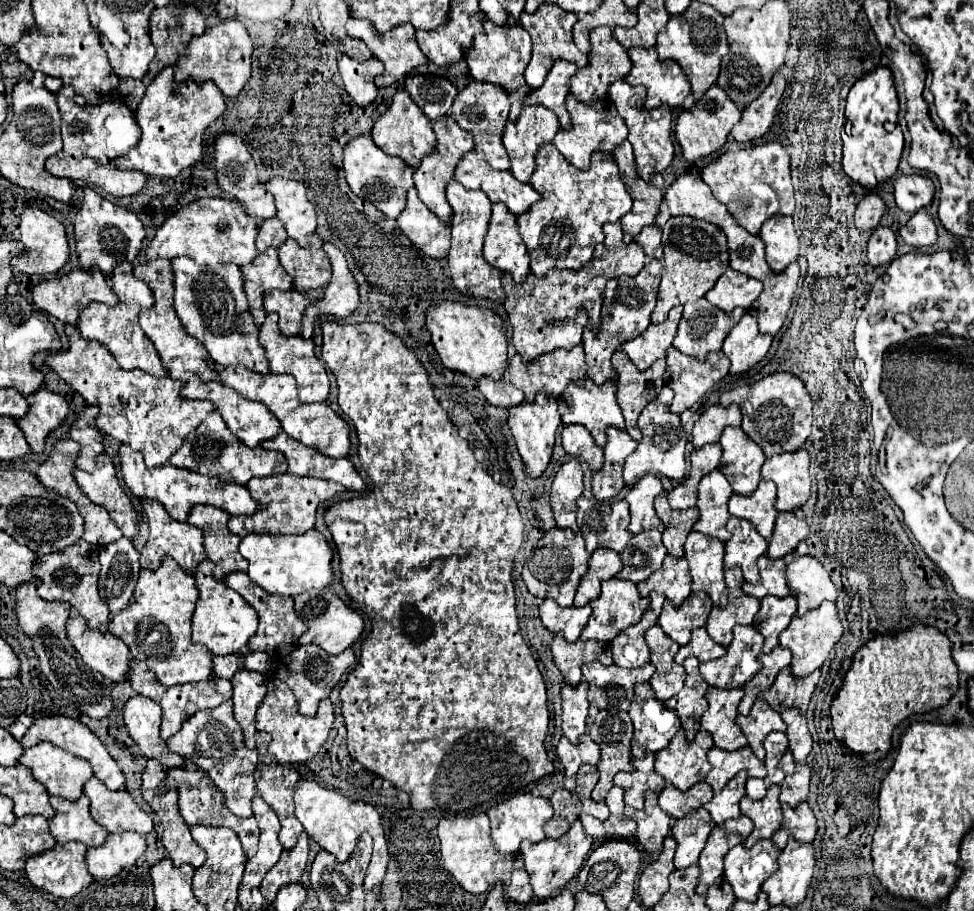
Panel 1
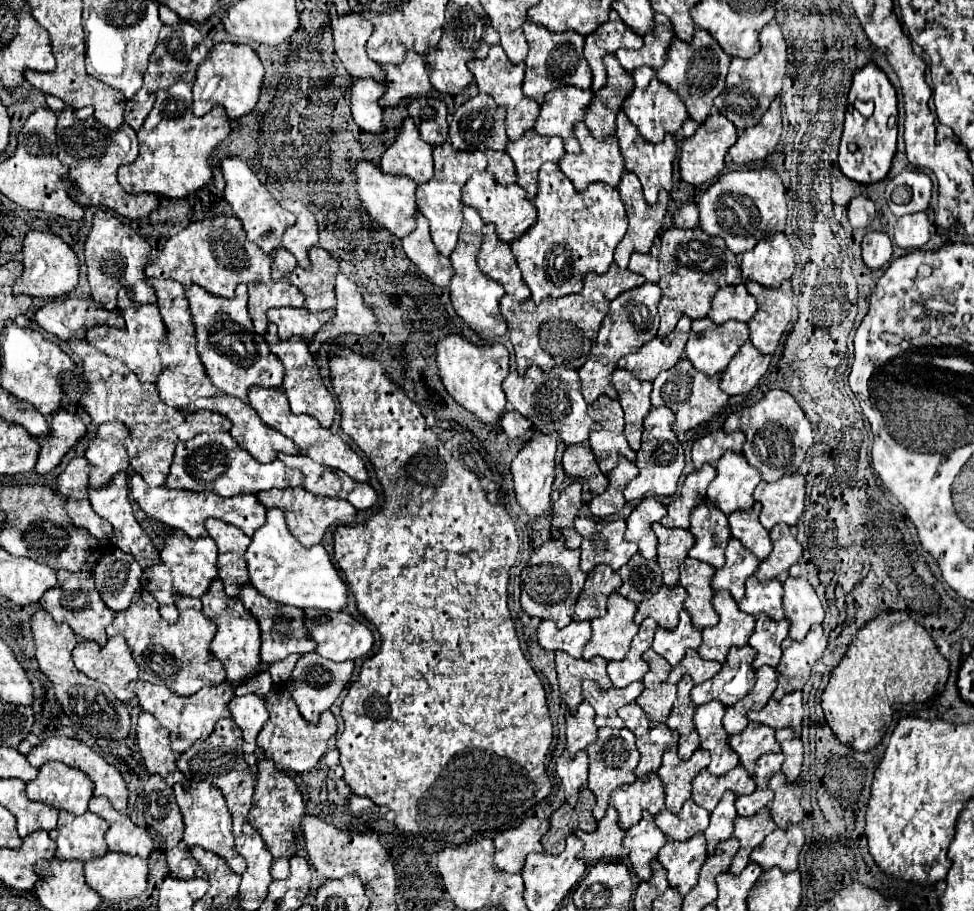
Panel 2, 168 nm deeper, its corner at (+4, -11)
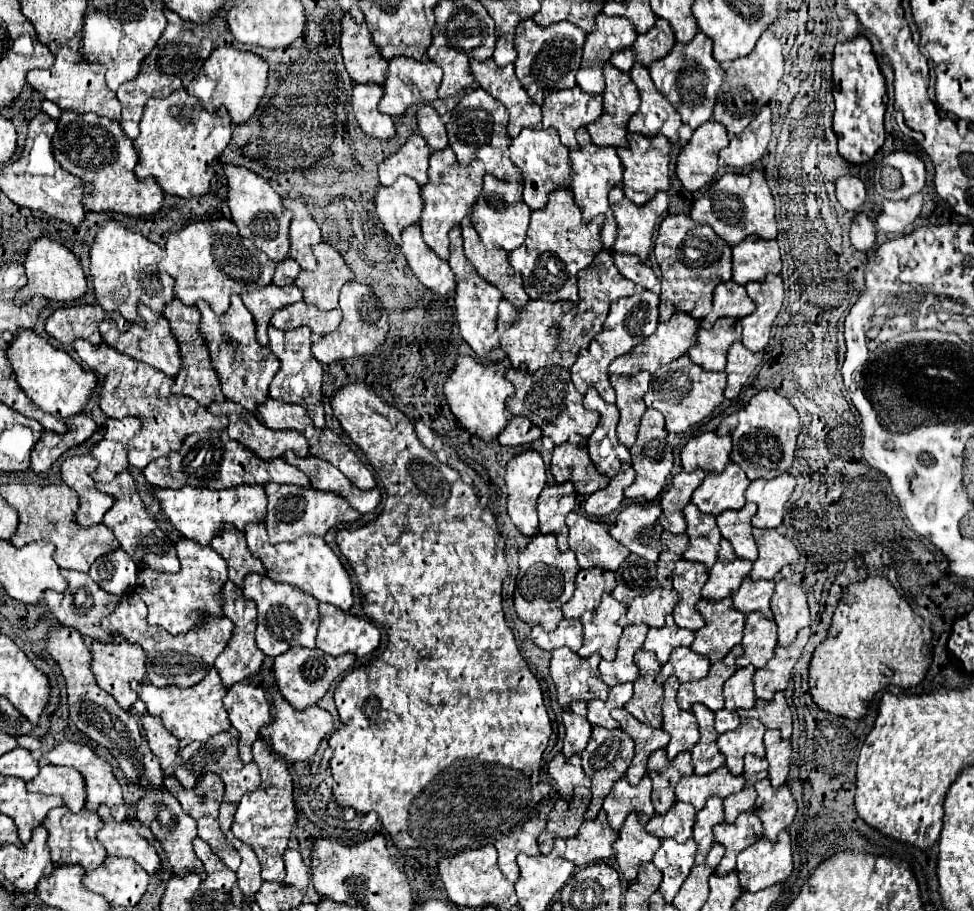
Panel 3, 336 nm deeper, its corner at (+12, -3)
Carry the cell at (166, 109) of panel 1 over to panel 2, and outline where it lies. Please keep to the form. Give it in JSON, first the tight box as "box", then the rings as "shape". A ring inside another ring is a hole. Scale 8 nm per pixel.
{"box":[119,82,231,198],"shape":[[[177,82],[171,90],[159,90],[153,110],[149,112],[139,136],[139,156],[133,164],[119,168],[119,184],[125,192],[153,192],[167,198],[187,198],[211,182],[213,172],[209,156],[231,132],[229,118],[221,106],[197,118],[191,112],[191,86]]]}

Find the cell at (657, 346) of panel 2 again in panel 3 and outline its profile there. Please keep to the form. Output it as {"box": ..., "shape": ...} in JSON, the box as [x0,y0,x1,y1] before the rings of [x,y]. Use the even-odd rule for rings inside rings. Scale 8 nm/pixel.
{"box":[609,312,697,376],"shape":[[[685,312],[673,314],[673,318],[669,322],[659,324],[657,330],[653,332],[653,336],[649,336],[641,344],[637,344],[633,348],[633,352],[627,352],[623,356],[617,356],[611,362],[611,366],[609,366],[609,374],[625,374],[625,376],[631,376],[631,374],[637,374],[641,370],[649,370],[653,374],[659,366],[663,366],[669,360],[675,360],[677,356],[685,354],[695,344],[695,330],[697,330],[697,322],[689,314],[685,314]]]}

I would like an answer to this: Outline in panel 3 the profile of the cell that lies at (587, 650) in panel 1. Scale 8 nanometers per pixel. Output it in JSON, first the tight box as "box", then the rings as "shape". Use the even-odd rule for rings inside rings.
{"box":[551,648,609,708],"shape":[[[557,648],[553,652],[553,658],[551,658],[551,678],[555,682],[555,688],[557,688],[557,696],[559,696],[559,706],[561,708],[567,708],[571,702],[575,700],[583,700],[583,702],[589,702],[589,700],[605,700],[607,692],[609,692],[609,686],[603,682],[600,678],[599,666],[600,661],[602,660],[601,656],[597,653],[583,658],[575,652],[571,652],[569,648]]]}

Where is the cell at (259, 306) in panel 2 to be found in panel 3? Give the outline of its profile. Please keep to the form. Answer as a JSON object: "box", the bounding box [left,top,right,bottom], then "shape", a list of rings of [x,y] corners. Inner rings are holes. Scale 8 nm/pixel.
{"box":[241,284,301,344],"shape":[[[269,284],[265,288],[257,288],[253,292],[243,292],[241,294],[241,300],[243,304],[247,306],[247,310],[253,314],[255,318],[255,324],[257,324],[257,340],[259,344],[267,344],[267,326],[269,326],[269,320],[271,320],[271,314],[277,310],[277,308],[283,308],[287,304],[293,304],[293,302],[299,302],[301,300],[301,290],[295,288],[295,284],[291,286],[275,286],[275,284]]]}

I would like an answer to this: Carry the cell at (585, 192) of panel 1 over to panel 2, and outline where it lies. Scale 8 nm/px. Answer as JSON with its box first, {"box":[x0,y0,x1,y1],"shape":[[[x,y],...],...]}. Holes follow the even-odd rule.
{"box":[511,162,627,304],"shape":[[[545,162],[539,170],[539,192],[535,198],[535,208],[537,208],[537,224],[525,236],[521,236],[511,244],[513,256],[523,272],[525,284],[531,288],[531,300],[535,304],[539,304],[545,298],[561,298],[577,294],[583,288],[583,276],[587,272],[603,274],[609,270],[613,262],[613,250],[627,230],[625,208],[615,188],[607,184],[591,184],[585,192],[577,192],[569,182],[569,178],[563,176],[557,164]]]}

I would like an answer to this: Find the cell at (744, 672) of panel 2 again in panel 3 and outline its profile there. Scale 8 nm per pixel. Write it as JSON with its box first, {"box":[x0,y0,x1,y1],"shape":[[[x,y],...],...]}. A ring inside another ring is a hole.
{"box":[677,644,743,712],"shape":[[[737,644],[731,652],[727,652],[727,656],[719,662],[715,662],[709,670],[709,674],[703,680],[697,682],[685,682],[679,686],[677,692],[677,704],[683,710],[689,710],[695,702],[707,704],[713,712],[723,708],[723,684],[727,678],[731,678],[737,670],[735,660],[739,656],[743,656],[743,646]]]}

